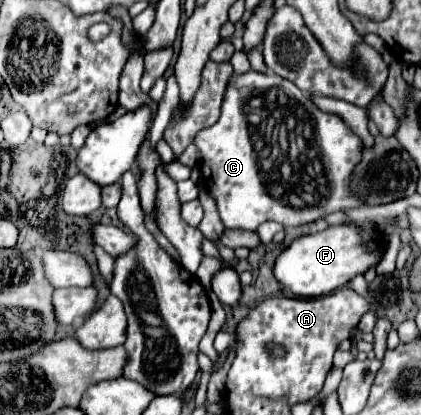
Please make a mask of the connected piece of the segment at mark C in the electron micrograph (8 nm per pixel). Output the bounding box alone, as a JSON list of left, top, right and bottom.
[194,69,362,231]

